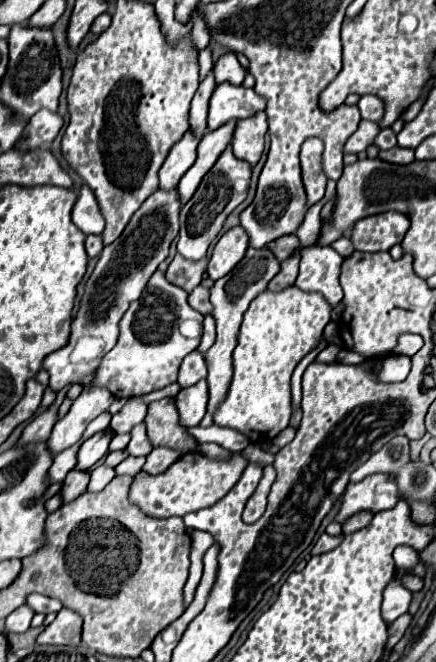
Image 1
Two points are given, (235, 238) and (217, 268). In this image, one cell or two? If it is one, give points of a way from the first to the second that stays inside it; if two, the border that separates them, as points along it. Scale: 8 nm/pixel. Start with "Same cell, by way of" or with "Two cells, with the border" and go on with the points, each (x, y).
Same cell, by way of (219, 250)

